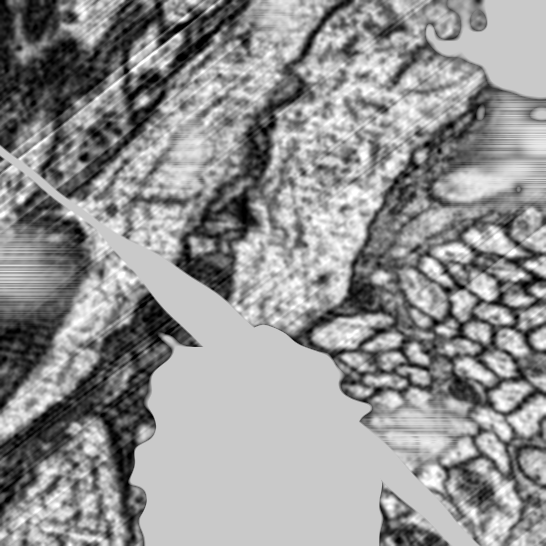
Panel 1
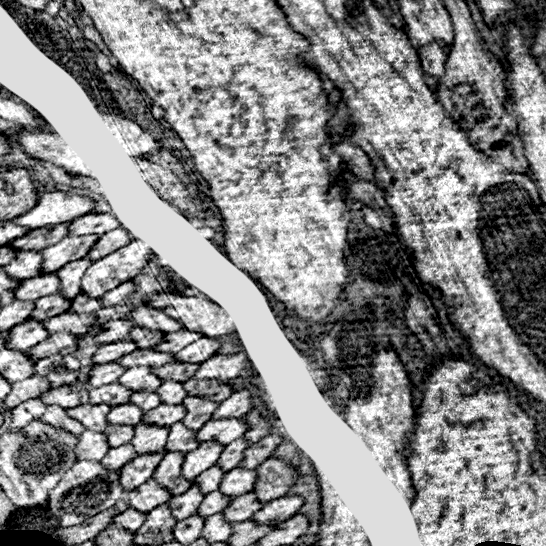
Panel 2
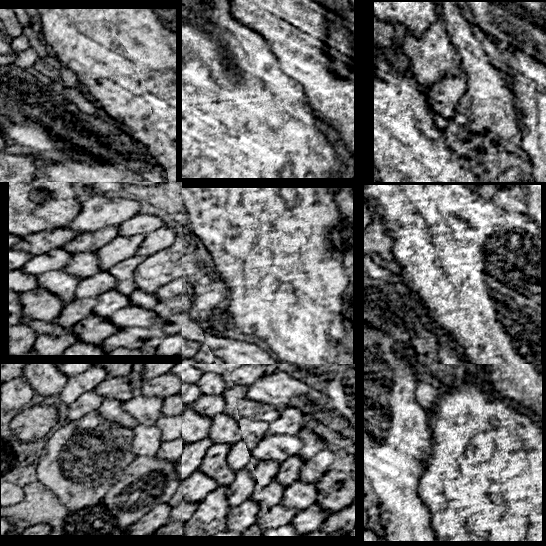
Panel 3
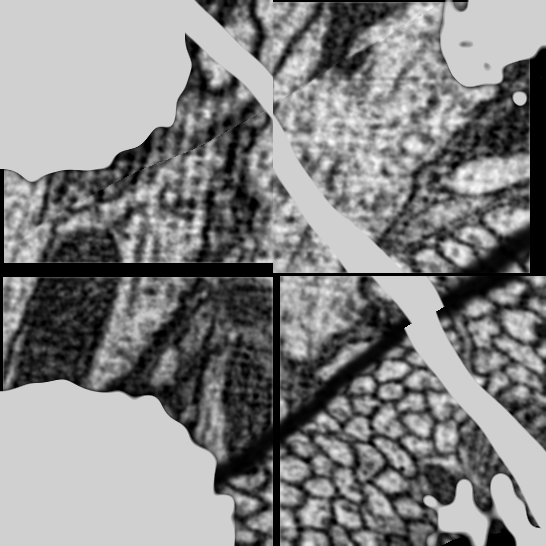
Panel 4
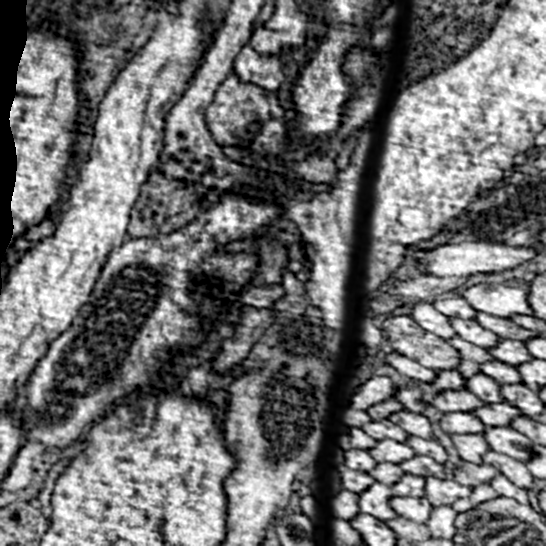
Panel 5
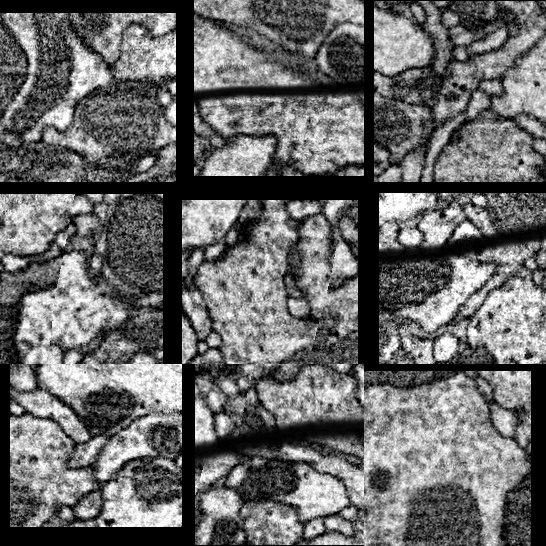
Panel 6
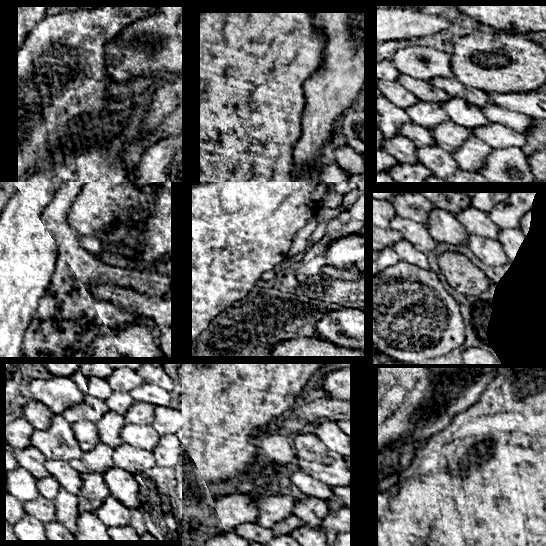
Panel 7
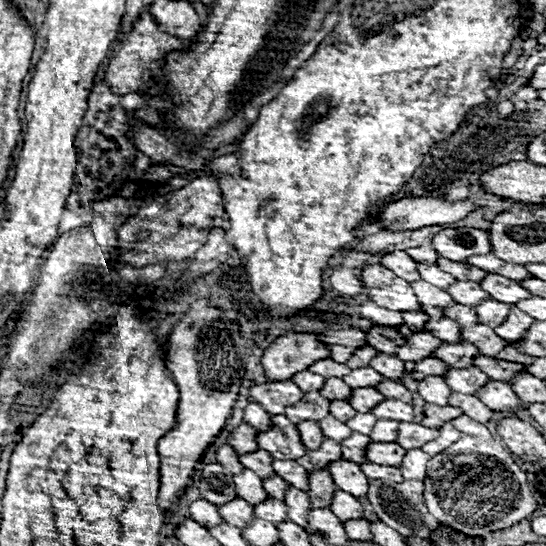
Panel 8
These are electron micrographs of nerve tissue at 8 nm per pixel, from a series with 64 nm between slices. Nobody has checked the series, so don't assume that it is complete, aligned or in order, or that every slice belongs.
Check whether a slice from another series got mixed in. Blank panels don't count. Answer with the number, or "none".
6

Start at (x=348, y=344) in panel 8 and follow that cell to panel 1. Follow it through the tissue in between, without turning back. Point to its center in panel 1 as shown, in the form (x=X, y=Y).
(x=384, y=342)

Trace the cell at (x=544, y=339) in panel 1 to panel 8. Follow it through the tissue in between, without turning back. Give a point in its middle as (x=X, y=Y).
(x=515, y=326)

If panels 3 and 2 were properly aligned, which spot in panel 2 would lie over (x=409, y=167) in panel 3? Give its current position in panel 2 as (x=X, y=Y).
(x=394, y=120)

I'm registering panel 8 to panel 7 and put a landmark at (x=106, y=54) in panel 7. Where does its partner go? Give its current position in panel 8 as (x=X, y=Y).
(x=121, y=239)

